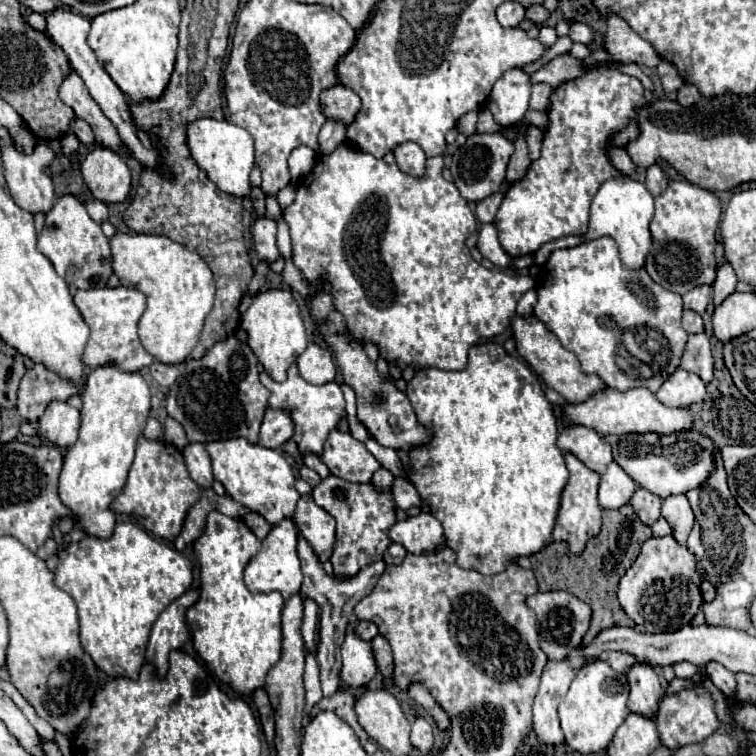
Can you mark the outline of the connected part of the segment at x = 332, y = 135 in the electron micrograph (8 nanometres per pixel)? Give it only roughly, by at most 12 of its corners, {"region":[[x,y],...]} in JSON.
{"region":[[327,119],[319,135],[319,153],[329,155],[341,147],[345,127]]}

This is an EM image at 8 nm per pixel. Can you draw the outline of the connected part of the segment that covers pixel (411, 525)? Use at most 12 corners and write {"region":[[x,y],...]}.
{"region":[[421,511],[389,529],[409,553],[443,545],[443,527]]}

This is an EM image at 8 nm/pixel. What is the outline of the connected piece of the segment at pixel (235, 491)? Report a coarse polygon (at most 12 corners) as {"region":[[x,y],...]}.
{"region":[[207,443],[213,475],[269,525],[301,495],[283,453]]}

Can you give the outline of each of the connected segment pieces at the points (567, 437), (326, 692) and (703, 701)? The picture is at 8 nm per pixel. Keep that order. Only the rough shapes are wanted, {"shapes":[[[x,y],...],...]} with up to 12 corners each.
{"shapes":[[[583,425],[565,427],[557,445],[603,475],[611,445]],[[303,537],[301,595],[323,609],[317,663],[323,697],[339,689],[341,643],[385,561],[349,581],[329,577]],[[703,687],[663,699],[657,731],[677,751],[719,729]]]}

